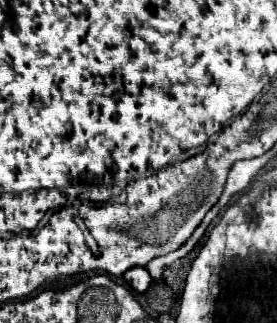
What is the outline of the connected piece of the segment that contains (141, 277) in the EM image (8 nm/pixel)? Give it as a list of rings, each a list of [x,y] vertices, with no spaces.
[[[144,267],[128,269],[128,271],[124,273],[124,279],[126,279],[126,283],[130,283],[130,285],[132,285],[132,289],[136,289],[138,293],[146,291],[146,289],[148,289],[148,285],[150,285],[150,281],[152,281],[152,277],[146,273],[146,269],[144,269]]]

